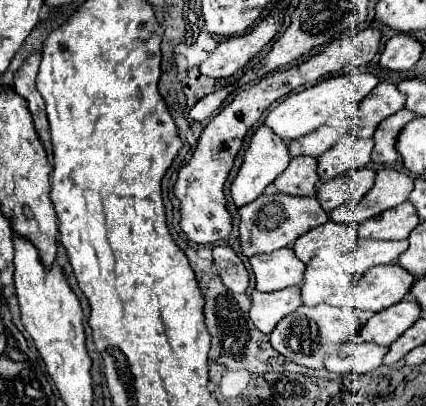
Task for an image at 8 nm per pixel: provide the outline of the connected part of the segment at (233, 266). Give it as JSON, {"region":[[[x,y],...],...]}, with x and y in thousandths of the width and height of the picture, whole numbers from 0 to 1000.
{"region":[[[505,606],[500,611],[500,655],[538,719],[575,719],[585,700],[580,665],[566,635],[538,606]]]}

